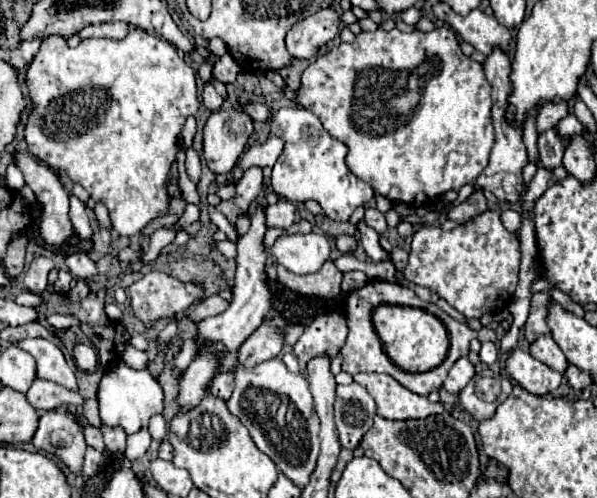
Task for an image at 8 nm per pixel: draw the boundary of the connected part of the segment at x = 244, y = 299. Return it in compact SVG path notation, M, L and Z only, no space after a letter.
M257 205L257 209L251 213L251 229L245 237L239 239L237 243L237 275L235 275L235 299L229 305L229 309L221 315L207 317L197 323L197 333L203 339L211 341L221 341L225 343L227 349L235 351L243 341L267 319L271 311L271 291L267 285L267 259L269 253L263 245L263 235L267 231L267 221L265 221L265 209Z

